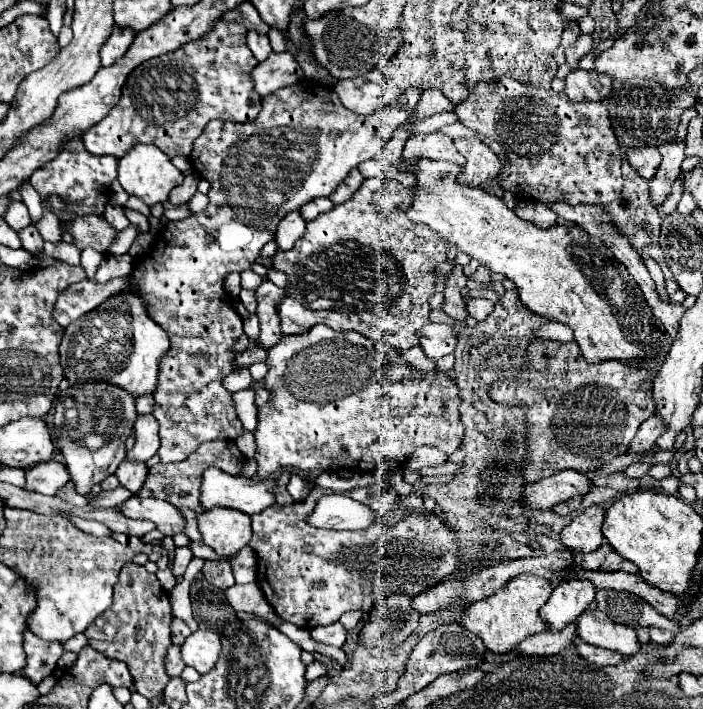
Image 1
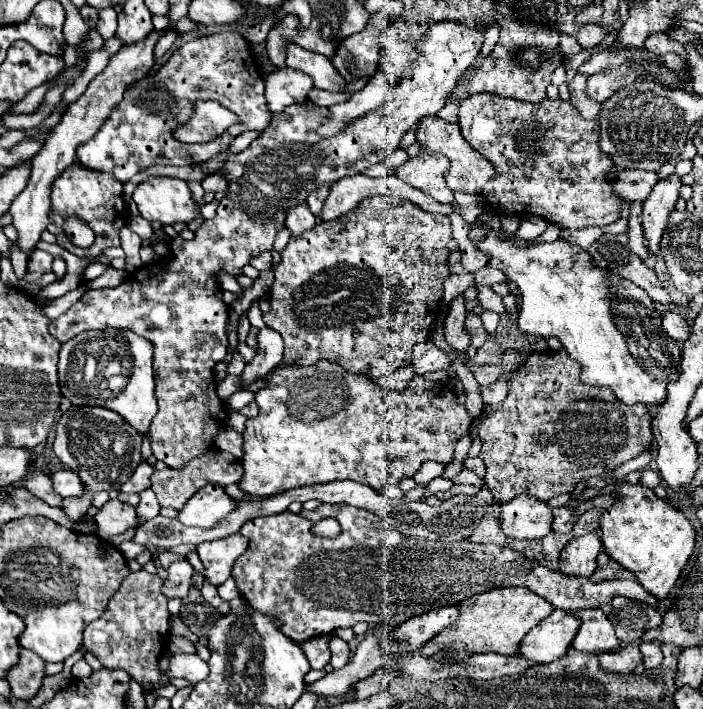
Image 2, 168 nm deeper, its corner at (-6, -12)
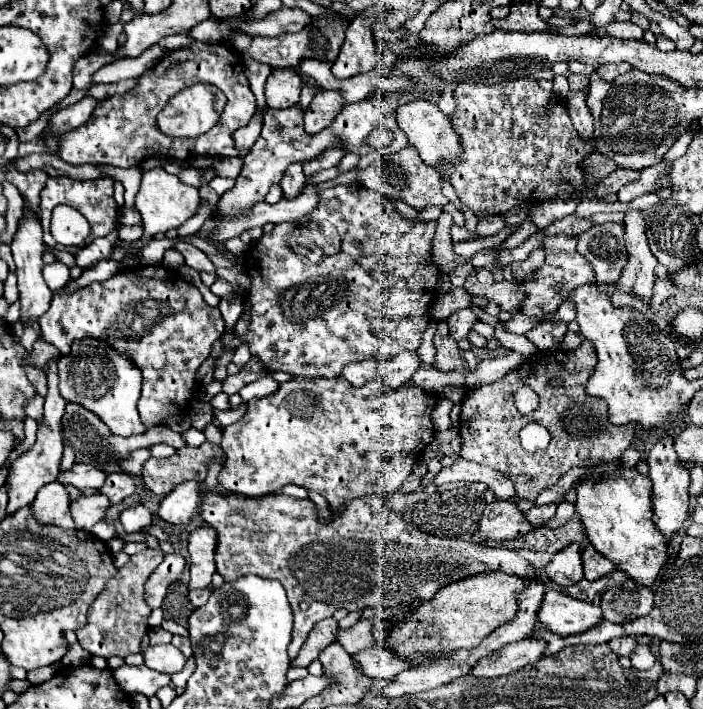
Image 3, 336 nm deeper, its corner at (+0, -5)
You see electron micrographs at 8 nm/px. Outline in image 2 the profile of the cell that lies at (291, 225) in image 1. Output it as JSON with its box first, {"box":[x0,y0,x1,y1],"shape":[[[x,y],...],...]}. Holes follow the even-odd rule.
{"box":[286,204,316,238],"shape":[[[300,204],[300,206],[288,210],[286,230],[290,230],[292,238],[300,238],[304,232],[310,232],[314,226],[316,226],[316,218],[314,218],[314,214],[308,210],[306,204]]]}

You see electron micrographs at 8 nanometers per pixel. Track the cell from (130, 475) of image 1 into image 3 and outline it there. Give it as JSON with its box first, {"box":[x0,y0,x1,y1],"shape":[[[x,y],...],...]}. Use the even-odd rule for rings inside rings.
{"box":[120,505,152,533],"shape":[[[136,505],[136,507],[124,509],[122,515],[120,515],[120,521],[122,521],[126,533],[136,533],[136,531],[144,529],[146,525],[150,525],[152,517],[150,517],[150,511],[144,505]]]}

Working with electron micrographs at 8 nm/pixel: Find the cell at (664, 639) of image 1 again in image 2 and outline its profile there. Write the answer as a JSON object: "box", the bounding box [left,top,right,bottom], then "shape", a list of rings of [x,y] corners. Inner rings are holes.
{"box":[640,642,662,668],"shape":[[[642,642],[640,644],[642,656],[644,656],[644,664],[646,668],[656,668],[662,662],[662,650],[660,650],[660,642]]]}

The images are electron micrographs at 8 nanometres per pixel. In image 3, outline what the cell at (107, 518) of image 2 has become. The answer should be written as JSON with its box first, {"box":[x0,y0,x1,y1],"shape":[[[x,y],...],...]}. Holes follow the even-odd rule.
{"box":[70,493,108,531],"shape":[[[100,493],[90,497],[78,497],[76,501],[70,501],[70,515],[74,519],[76,529],[90,531],[92,525],[96,525],[100,519],[104,519],[104,513],[108,509],[108,499]]]}

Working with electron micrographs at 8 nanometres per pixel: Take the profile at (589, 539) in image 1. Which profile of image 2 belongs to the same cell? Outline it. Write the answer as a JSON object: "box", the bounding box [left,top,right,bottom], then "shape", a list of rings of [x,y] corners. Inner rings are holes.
{"box":[560,532,602,576],"shape":[[[596,532],[572,538],[560,552],[560,572],[570,576],[590,576],[596,570],[596,556],[602,552]]]}

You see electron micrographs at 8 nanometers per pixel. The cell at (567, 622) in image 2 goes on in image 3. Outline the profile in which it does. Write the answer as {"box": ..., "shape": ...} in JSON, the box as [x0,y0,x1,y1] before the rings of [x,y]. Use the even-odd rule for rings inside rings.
{"box":[470,637,546,679],"shape":[[[526,637],[522,641],[504,645],[502,649],[480,659],[472,667],[470,675],[482,677],[482,679],[510,675],[510,673],[514,673],[514,671],[518,671],[530,663],[536,663],[544,655],[544,649],[546,649],[546,643],[542,643],[540,639]]]}

